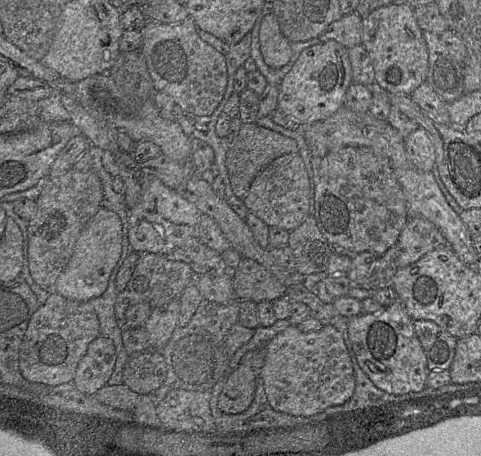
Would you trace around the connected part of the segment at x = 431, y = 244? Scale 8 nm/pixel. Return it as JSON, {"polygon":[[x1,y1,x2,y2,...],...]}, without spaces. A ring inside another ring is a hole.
{"polygon":[[409,218,397,241,397,266,404,268,438,247,447,246,441,231,425,218]]}

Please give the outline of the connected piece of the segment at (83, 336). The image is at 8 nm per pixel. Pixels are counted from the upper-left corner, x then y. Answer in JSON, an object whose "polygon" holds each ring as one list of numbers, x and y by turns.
{"polygon":[[54,291,29,320,19,349,20,372,26,380,46,385,72,381,89,343,99,335,99,320,89,301,68,299]]}

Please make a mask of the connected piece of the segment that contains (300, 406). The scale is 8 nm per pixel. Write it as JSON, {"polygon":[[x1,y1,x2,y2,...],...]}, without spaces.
{"polygon":[[291,324,280,331,265,347,259,375,270,405,295,416,312,415,343,404,355,390,354,371,344,339,341,332,331,325,303,332]]}

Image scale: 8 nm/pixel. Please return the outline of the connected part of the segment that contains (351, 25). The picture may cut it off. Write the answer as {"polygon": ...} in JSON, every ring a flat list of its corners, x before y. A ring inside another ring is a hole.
{"polygon":[[356,12,343,15,339,20,327,26,319,35,319,41,334,40,346,48,361,44,362,20]]}

